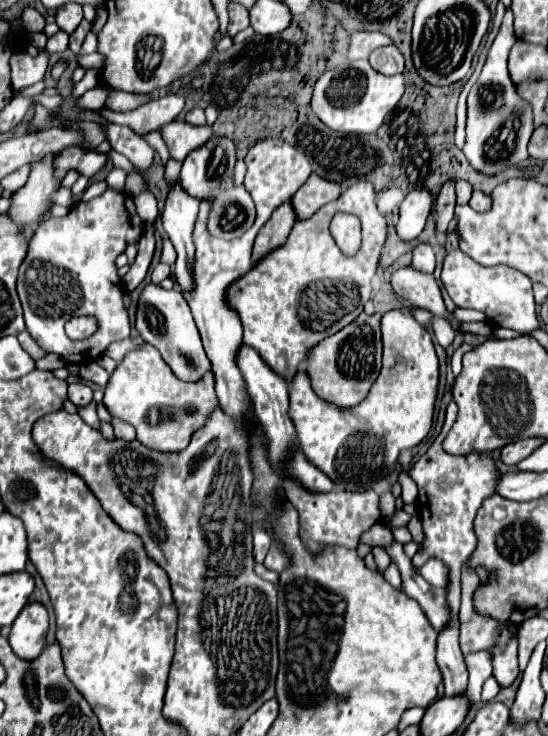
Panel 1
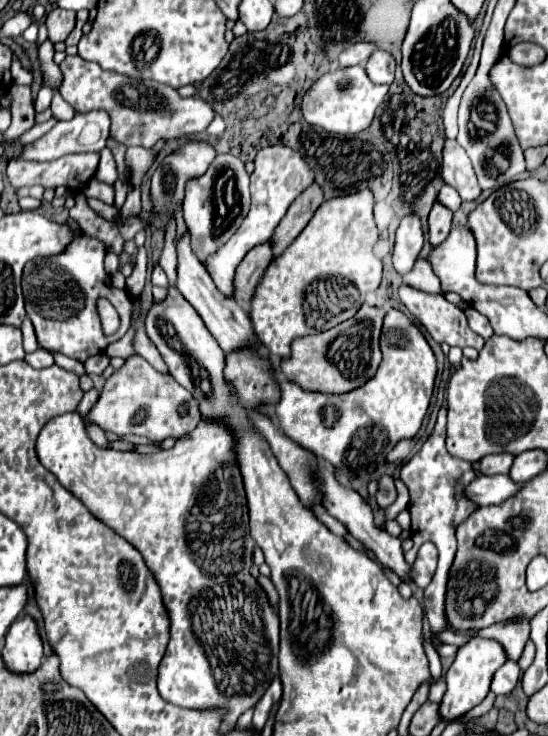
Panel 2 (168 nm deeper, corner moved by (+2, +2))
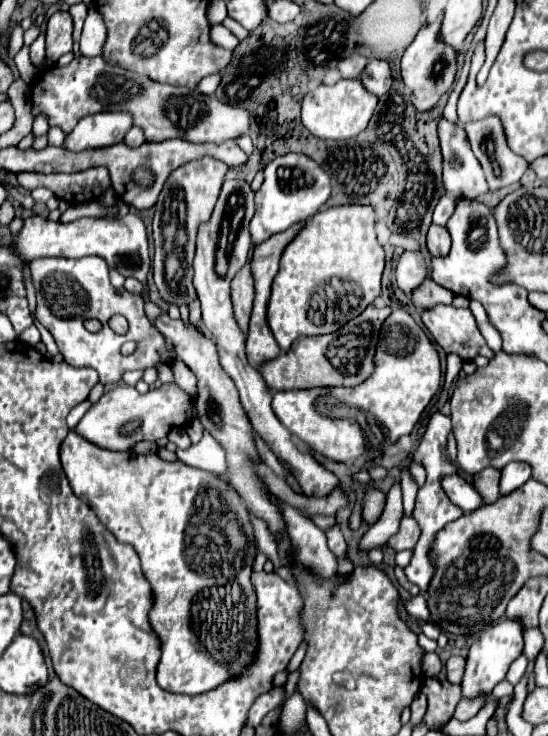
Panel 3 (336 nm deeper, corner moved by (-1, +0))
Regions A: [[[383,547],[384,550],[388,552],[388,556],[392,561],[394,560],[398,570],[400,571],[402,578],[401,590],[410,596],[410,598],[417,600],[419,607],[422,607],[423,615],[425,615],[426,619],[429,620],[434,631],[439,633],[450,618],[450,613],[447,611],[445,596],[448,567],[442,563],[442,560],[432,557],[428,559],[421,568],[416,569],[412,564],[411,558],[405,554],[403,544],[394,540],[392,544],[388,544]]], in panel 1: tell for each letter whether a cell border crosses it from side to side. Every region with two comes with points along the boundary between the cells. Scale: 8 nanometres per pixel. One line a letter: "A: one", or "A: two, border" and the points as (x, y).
A: two, border (417, 569), (429, 583), (434, 586), (444, 587)

